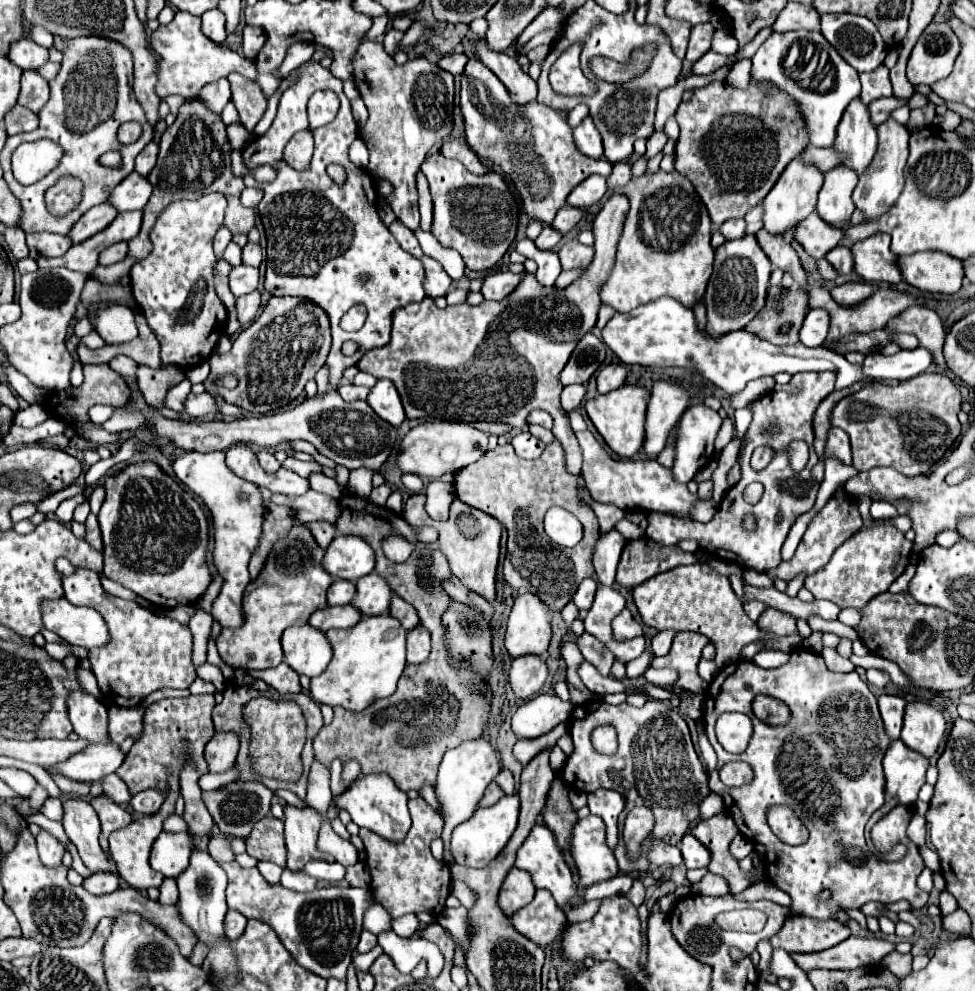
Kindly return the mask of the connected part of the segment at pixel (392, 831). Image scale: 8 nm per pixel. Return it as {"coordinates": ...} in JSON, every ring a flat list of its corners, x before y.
{"coordinates":[[369,774,369,776,363,776,361,782,355,782,343,796,333,801,338,808,347,808,347,812,351,814,351,820,357,826,369,828,371,832,379,834,389,842,401,842,411,826,407,800,409,800,407,794,401,792,395,786,395,782,387,778,387,774]]}

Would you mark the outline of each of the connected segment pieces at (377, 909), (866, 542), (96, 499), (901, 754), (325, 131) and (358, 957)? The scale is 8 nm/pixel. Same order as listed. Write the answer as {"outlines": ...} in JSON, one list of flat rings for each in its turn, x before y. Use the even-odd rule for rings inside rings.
{"outlines":[[[373,897,373,904,371,904,364,914,364,928,378,935,381,934,381,932,385,932,385,930,389,930,389,924,391,924,391,916,385,912,383,906],[383,920,385,920,385,922,383,922]],[[877,522,869,530,859,530,845,544,841,544,831,560,817,570,817,574,807,576,805,588,817,598,835,602,839,608,863,608,873,596,887,592,891,582,895,582,905,566,909,564,911,542,895,530,891,524]],[[97,486,97,488,91,492,91,496,89,496,89,506,91,506,91,512,93,512,93,514,99,512,103,500,105,500,105,488,103,488,103,486]],[[895,740,889,744,887,752,885,752,885,758,883,758,883,770,885,770,885,803,884,805,875,811,865,826,865,838,870,851,879,859,887,861,899,861,906,852,907,847,903,844,897,844,891,852,879,853,876,851,875,846,871,840,870,832,875,823,877,823,891,808,897,806,897,804,913,804,917,800,917,794,921,790,921,786,925,784,925,770,929,766,929,760,921,754,915,754,913,750,909,750,901,740]],[[315,60,303,62,297,70,299,78,283,92,271,128,265,132,265,136,251,138,243,148,243,162,247,170,261,164,271,164,277,170,277,178,271,184,259,184,251,174,245,174,243,182,245,186,263,190,263,198,257,208,267,236,265,290,271,296,301,296,317,306,323,306,325,314,329,314,333,334,327,356,327,364,331,368,329,388,337,388,345,368,355,366,367,350,385,346,389,342,393,310,425,298,425,272,421,260,405,252,381,222,375,206,375,180,349,160,347,152,353,140,359,136,359,126,351,114,351,104,343,94,343,82],[325,88,331,88,337,94,341,106,331,124,313,130,315,152,311,166,297,172,283,160,283,148,295,132,309,128,307,100,315,90],[327,164,341,164,345,168,347,178,343,184,337,186,327,176],[363,274,367,274,369,280,361,280],[355,304,367,306,367,322,359,332,347,334,339,328,339,320],[345,340,353,340,359,346,353,356,345,356,341,352,341,344]],[[375,946,375,948,369,950,367,954,355,954,355,958,353,958,355,968,357,968,357,970,367,970,367,968,371,966,371,962,373,962,377,956,381,956,381,954,383,954,381,946]]]}

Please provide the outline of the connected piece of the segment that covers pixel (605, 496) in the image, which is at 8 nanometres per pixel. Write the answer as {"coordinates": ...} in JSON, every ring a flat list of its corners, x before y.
{"coordinates":[[589,430,577,432,579,446,583,448,583,476,589,494,603,504,615,504,623,510,647,510,647,512,667,512,679,518,689,518,689,508,697,500,687,490,687,484,673,482,669,468,661,466,657,460,613,460]]}

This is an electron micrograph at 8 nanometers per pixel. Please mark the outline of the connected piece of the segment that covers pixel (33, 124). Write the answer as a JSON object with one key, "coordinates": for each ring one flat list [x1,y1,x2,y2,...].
{"coordinates":[[19,104,5,116,5,130,9,136,17,132,33,132,37,126,39,126,37,114]]}

